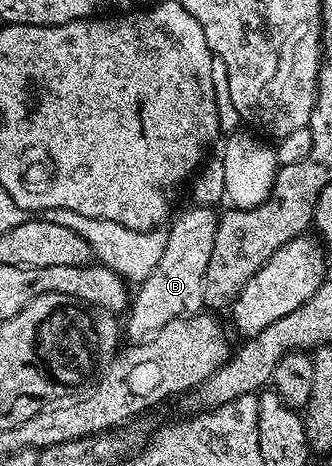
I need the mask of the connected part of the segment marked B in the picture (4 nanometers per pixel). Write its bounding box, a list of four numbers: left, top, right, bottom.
[125,206,220,341]

